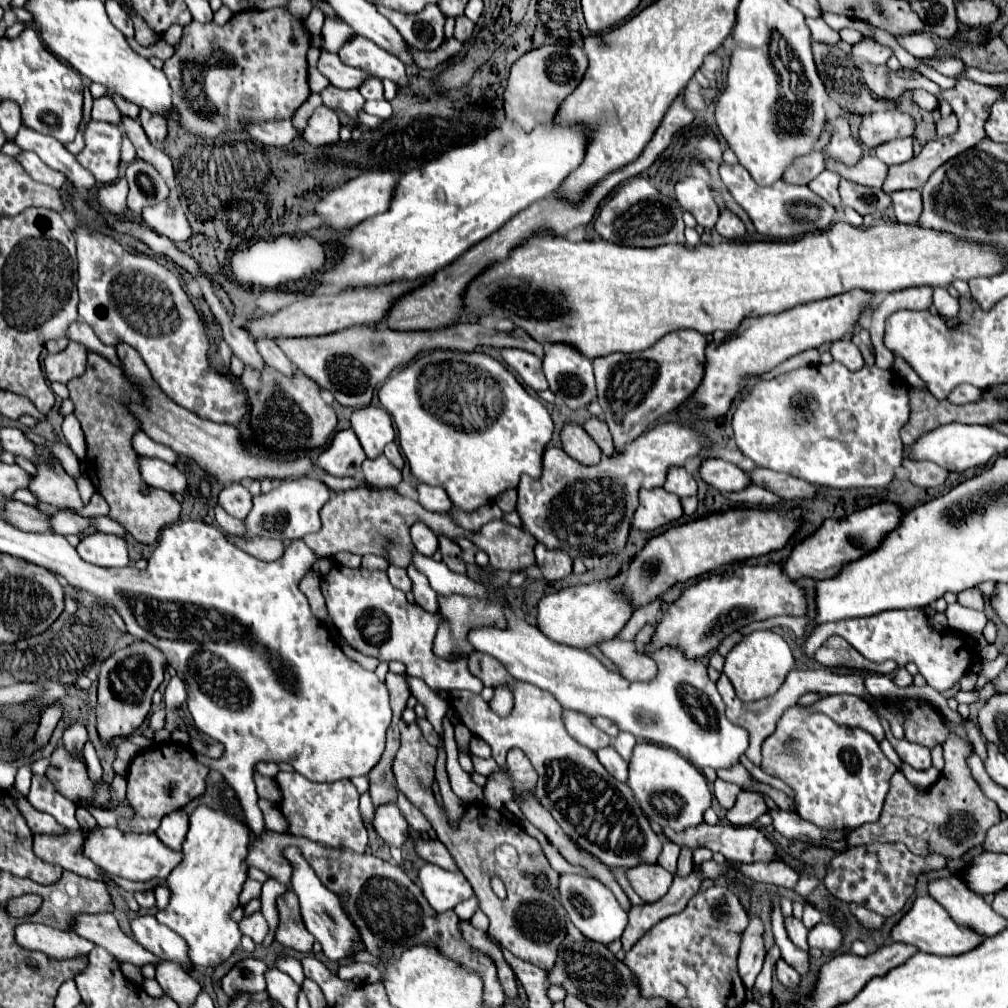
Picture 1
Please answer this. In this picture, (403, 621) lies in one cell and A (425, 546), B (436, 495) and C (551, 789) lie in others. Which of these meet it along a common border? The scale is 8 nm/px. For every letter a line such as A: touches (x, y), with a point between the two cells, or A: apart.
A: apart
B: apart
C: touches (473, 673)

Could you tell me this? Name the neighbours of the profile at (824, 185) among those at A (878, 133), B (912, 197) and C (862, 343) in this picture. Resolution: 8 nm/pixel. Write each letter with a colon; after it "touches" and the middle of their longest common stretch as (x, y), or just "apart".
A: apart
B: apart
C: apart

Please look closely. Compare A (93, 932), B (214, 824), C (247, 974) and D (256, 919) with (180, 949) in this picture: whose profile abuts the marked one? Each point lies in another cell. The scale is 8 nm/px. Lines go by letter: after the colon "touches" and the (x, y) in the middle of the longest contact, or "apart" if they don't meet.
A: touches (147, 949)
B: touches (176, 933)
C: apart
D: apart

